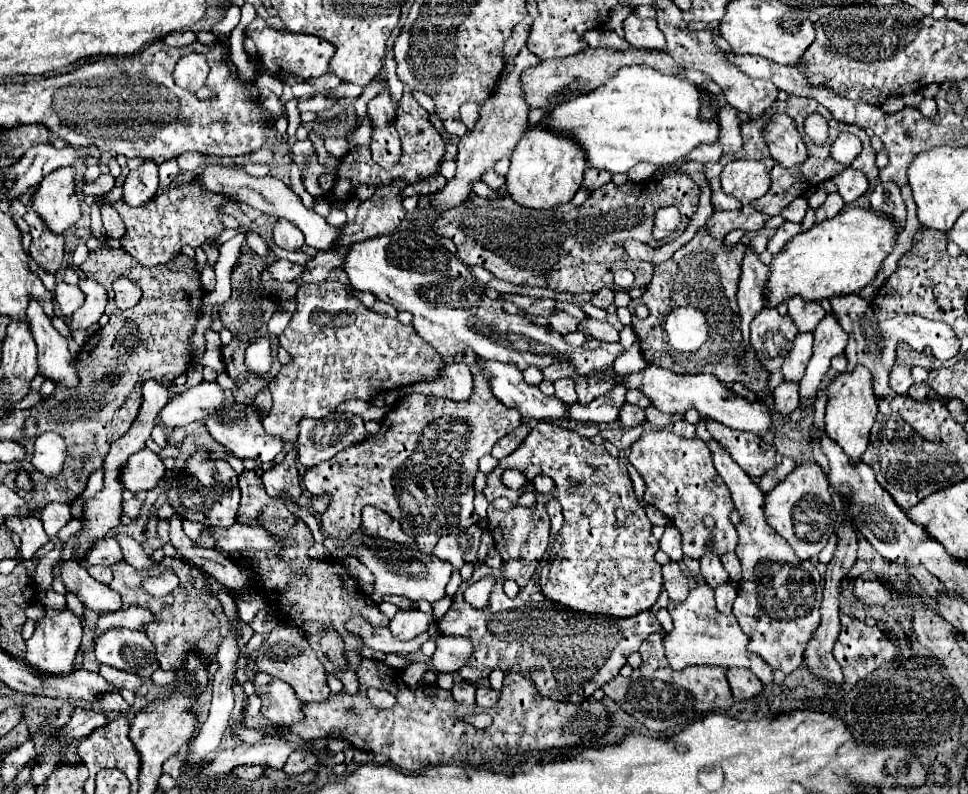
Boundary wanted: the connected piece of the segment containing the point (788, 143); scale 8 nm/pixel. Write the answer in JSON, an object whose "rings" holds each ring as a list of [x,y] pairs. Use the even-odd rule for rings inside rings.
{"rings":[[[774,114],[764,124],[764,140],[768,144],[770,156],[780,166],[798,166],[808,158],[806,144],[794,124],[794,120],[788,114]]]}

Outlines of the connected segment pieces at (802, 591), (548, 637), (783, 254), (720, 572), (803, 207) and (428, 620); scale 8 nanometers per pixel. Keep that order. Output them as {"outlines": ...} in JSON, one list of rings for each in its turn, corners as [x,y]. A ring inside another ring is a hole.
{"outlines":[[[[706,420],[696,424],[696,436],[702,438],[712,450],[714,466],[732,492],[734,506],[742,518],[736,526],[740,536],[736,556],[740,558],[744,580],[740,582],[738,598],[734,602],[734,616],[740,628],[750,636],[748,650],[764,658],[774,670],[790,674],[802,664],[806,644],[812,640],[820,624],[820,574],[810,560],[798,560],[792,548],[788,548],[788,544],[784,544],[784,540],[780,540],[772,528],[768,528],[764,516],[764,494],[730,458],[728,450],[710,436],[706,430]]],[[[480,564],[470,580],[482,580],[488,574],[496,576],[496,584],[484,608],[474,608],[464,600],[466,584],[462,584],[452,598],[450,610],[438,622],[438,630],[442,634],[466,636],[474,644],[468,664],[458,670],[458,676],[464,682],[478,684],[486,680],[492,670],[502,670],[504,674],[518,672],[532,680],[542,696],[580,704],[618,674],[618,670],[626,664],[628,654],[638,652],[644,638],[662,630],[660,622],[648,610],[626,620],[572,612],[548,600],[540,592],[538,580],[530,580],[516,598],[508,598],[502,590],[502,574],[486,564]]],[[[850,206],[830,220],[824,220],[810,230],[796,234],[768,264],[770,278],[766,282],[766,304],[778,306],[792,296],[802,296],[810,302],[830,300],[832,296],[858,294],[878,274],[882,260],[892,252],[896,226],[878,212]]],[[[704,556],[700,560],[700,566],[702,566],[702,576],[710,588],[716,588],[724,584],[724,580],[728,580],[728,572],[724,570],[718,556]]],[[[798,196],[796,200],[792,200],[784,210],[782,210],[782,216],[790,222],[802,222],[804,214],[808,210],[808,200],[804,196]]],[[[398,610],[396,616],[390,620],[388,628],[394,638],[398,640],[412,640],[414,636],[428,630],[428,626],[434,622],[432,616],[420,612],[420,610]]]]}

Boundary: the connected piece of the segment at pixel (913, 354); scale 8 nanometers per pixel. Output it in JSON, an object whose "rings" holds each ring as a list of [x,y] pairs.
{"rings":[[[904,342],[898,346],[898,360],[896,360],[896,364],[902,364],[902,366],[922,366],[922,368],[948,366],[948,362],[938,362],[938,360],[934,360],[934,358],[928,356],[928,354],[916,352],[914,348],[910,348],[910,346],[904,344]]]}

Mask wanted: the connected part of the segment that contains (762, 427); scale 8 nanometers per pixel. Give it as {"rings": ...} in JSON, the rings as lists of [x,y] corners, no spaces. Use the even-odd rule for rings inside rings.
{"rings":[[[648,364],[646,368],[626,374],[626,376],[614,372],[612,378],[618,386],[624,386],[626,390],[644,392],[646,398],[650,398],[650,402],[664,414],[684,414],[686,410],[694,408],[704,418],[712,418],[732,430],[746,430],[746,432],[754,432],[754,434],[770,432],[774,426],[768,406],[764,402],[760,402],[760,400],[748,402],[748,400],[740,398],[738,394],[730,392],[724,384],[720,384],[716,380],[716,376],[710,376],[710,374],[676,374],[672,370]]]}

